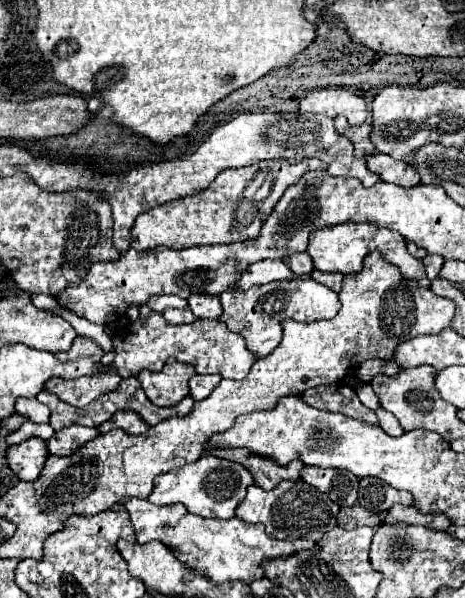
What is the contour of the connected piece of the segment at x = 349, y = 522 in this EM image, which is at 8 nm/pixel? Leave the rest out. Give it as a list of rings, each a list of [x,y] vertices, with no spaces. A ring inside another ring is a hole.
[[[359,505],[353,507],[341,507],[339,511],[339,527],[341,529],[355,529],[359,525],[367,525],[367,527],[377,527],[383,523],[387,513],[369,513],[367,509],[361,509]]]

